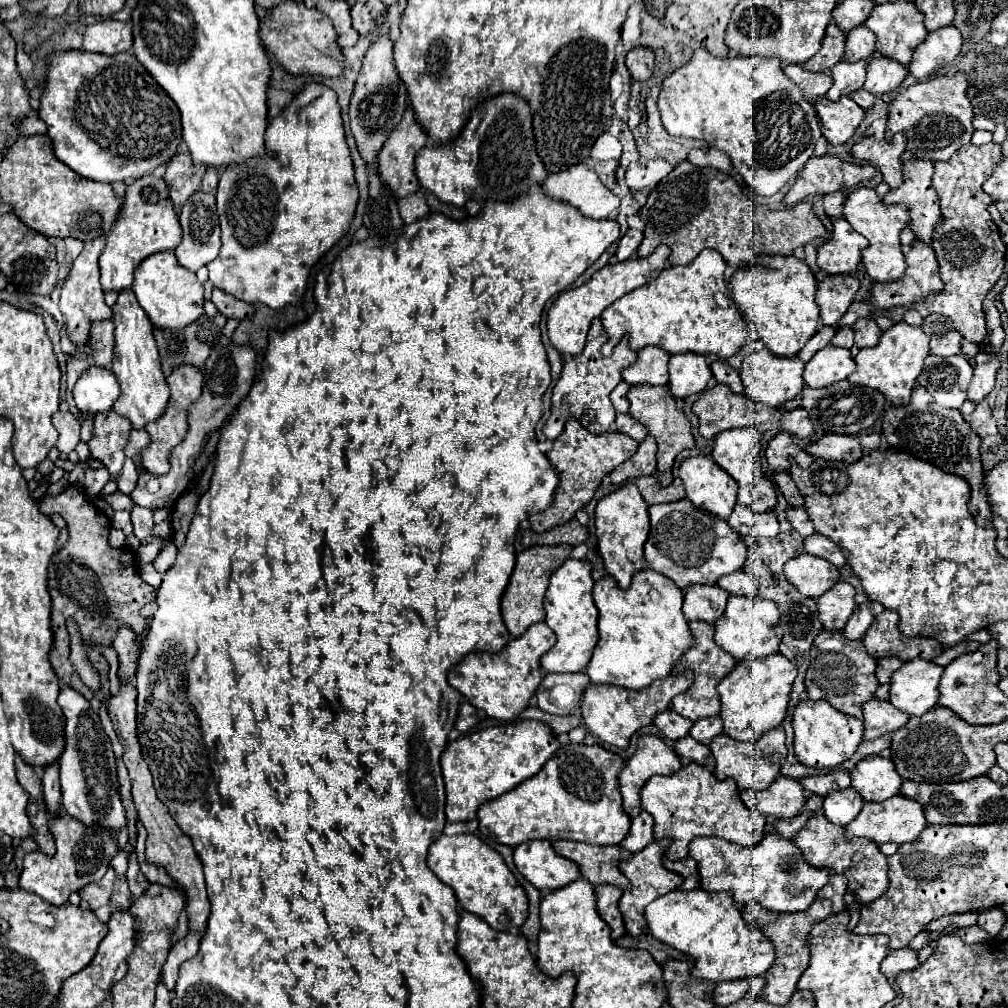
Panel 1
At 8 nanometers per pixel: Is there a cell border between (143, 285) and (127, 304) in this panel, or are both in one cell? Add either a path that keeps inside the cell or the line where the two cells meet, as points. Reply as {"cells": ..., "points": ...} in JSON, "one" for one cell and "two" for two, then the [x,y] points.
{"cells":"two","points":[[132,289],[138,304],[144,309],[144,312],[146,312],[155,328]]}

